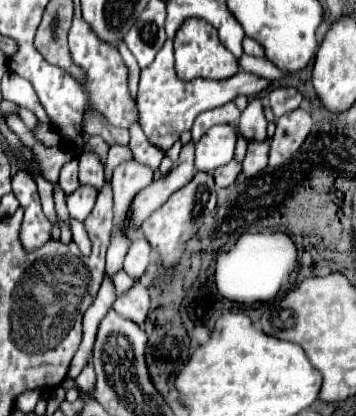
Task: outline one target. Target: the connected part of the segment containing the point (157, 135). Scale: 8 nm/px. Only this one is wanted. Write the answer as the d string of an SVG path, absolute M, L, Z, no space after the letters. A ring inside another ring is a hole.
M166 40L164 46L160 48L160 52L156 54L154 62L140 72L140 84L138 84L138 96L136 96L138 110L140 110L140 126L142 126L144 134L148 134L150 144L154 144L162 152L166 152L184 130L192 128L194 118L200 112L228 104L238 94L256 96L266 86L270 86L270 80L260 78L256 74L248 74L248 72L238 72L232 78L226 78L222 82L214 82L214 80L206 80L206 78L196 78L196 80L184 82L176 76L176 70L174 70L172 40Z

